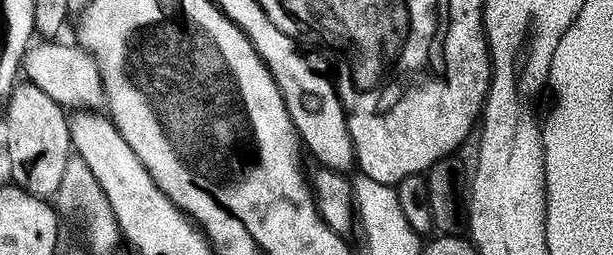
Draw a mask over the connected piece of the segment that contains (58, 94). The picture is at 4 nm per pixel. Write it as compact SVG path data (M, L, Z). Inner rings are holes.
M32 43L23 56L22 75L67 110L98 109L104 103L105 97L103 79L99 73L97 62L86 48L80 48L74 43L71 43L72 45L59 43Z

